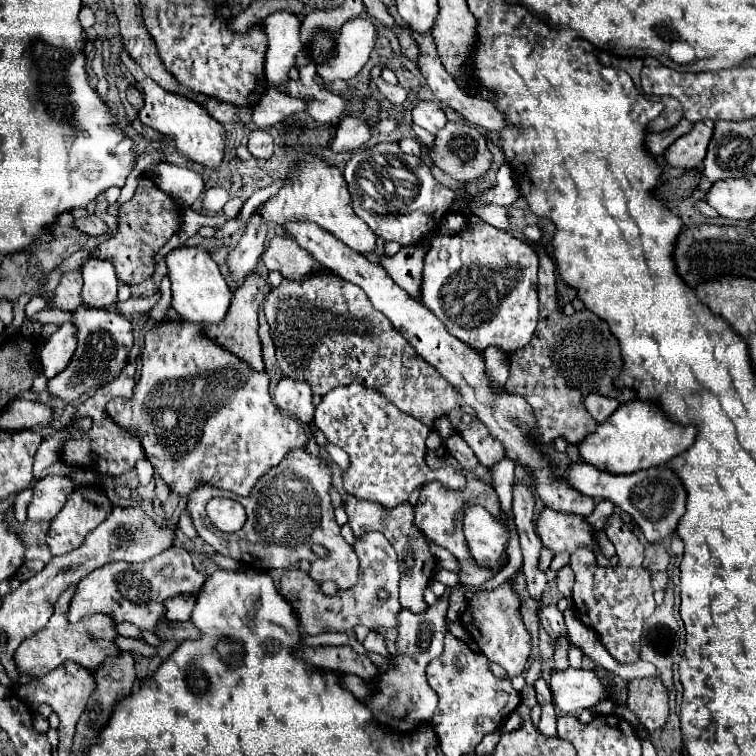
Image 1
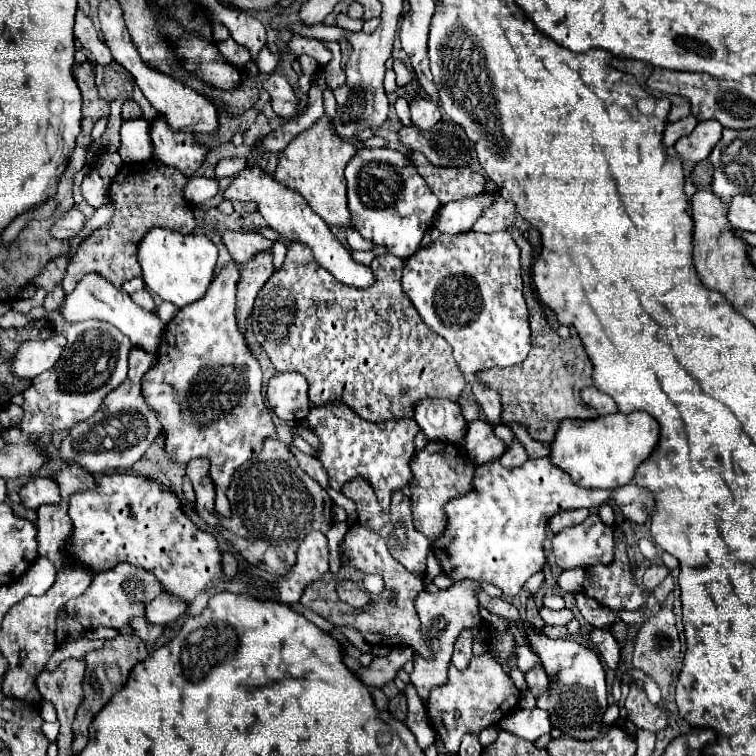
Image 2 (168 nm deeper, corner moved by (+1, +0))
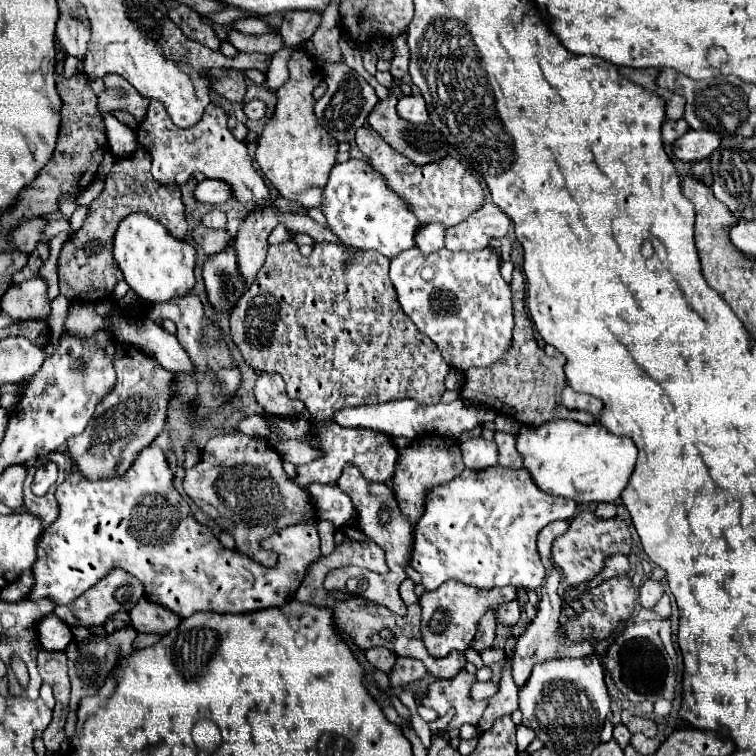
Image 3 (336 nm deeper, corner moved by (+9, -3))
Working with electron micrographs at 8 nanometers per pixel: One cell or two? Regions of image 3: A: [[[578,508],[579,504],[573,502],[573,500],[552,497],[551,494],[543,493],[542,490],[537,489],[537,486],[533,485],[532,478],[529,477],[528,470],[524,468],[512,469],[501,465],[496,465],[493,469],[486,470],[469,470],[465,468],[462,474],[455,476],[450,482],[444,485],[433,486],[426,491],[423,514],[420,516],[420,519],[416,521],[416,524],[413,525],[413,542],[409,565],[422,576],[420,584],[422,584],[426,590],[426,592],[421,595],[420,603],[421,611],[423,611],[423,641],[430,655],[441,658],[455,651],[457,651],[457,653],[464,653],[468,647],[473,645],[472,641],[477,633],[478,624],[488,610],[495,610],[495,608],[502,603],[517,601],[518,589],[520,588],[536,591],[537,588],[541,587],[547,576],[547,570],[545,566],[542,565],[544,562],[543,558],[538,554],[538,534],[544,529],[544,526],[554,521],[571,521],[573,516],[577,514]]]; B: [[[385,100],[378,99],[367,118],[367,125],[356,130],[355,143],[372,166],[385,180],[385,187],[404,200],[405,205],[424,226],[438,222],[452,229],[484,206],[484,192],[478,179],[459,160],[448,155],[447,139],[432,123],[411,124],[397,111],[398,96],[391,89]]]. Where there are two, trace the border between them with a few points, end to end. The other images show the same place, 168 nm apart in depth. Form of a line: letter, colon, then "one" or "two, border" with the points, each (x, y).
A: two, border (519, 588), (508, 585), (485, 589), (452, 578), (435, 589), (426, 591)
B: two, border (367, 125), (400, 154), (414, 163), (428, 163), (447, 155)

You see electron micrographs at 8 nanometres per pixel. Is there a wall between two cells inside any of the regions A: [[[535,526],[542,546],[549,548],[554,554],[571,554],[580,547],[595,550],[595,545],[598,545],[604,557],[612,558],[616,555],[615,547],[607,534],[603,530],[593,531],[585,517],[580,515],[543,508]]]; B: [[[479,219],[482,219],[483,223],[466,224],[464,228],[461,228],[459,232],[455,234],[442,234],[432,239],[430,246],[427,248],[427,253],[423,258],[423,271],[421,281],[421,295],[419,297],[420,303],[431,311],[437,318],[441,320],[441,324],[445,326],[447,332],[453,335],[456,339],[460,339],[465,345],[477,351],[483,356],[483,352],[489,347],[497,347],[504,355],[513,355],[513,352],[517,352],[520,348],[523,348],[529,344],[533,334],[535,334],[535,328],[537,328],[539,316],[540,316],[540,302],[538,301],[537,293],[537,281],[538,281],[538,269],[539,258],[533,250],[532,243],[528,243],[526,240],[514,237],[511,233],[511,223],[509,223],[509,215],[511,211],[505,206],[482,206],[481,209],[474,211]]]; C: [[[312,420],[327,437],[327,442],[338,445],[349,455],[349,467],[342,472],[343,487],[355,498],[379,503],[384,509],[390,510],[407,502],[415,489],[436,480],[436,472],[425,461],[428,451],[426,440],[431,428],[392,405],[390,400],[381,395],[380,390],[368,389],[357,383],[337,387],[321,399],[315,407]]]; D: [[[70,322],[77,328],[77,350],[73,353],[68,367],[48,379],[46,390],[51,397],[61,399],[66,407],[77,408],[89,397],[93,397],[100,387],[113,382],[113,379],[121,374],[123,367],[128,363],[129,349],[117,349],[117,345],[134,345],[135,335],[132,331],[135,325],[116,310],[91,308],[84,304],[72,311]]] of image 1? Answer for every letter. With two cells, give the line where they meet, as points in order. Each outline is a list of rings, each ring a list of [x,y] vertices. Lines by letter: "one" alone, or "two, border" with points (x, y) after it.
A: one
B: two, border (483, 222), (497, 228), (510, 232)
C: one
D: one

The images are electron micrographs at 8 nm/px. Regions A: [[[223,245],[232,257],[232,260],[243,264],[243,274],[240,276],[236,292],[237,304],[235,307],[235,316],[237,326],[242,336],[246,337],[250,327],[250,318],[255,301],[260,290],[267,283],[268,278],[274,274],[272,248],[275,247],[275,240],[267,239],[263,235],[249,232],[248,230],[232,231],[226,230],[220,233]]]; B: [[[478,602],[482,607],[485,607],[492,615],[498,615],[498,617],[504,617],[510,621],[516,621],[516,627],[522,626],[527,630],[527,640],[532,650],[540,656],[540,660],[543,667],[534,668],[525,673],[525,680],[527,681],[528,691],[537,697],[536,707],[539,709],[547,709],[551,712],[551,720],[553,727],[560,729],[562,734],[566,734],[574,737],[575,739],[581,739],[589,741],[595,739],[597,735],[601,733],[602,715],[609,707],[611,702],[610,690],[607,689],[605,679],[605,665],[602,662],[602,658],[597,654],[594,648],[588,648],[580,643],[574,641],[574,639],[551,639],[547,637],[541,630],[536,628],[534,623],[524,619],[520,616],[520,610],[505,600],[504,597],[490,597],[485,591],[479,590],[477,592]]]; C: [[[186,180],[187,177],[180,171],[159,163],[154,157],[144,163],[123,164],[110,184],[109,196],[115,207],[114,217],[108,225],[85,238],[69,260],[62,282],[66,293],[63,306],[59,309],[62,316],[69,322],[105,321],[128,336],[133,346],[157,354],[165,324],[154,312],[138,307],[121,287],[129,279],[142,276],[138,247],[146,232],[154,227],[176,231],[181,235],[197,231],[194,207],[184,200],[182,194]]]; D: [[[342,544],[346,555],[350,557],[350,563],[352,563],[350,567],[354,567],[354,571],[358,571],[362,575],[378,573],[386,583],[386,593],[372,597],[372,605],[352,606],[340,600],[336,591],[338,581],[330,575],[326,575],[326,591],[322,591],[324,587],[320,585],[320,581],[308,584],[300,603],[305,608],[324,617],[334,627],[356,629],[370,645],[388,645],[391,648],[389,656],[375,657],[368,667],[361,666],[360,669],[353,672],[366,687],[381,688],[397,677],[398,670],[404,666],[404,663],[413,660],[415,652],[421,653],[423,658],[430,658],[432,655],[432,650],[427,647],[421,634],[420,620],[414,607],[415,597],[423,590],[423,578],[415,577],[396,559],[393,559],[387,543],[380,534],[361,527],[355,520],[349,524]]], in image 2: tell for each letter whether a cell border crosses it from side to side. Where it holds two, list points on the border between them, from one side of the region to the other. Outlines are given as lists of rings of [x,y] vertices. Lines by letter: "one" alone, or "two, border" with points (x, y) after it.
A: two, border (270, 252), (258, 253), (243, 264)
B: two, border (544, 667), (544, 671), (549, 677), (548, 687), (544, 694), (537, 697)
C: two, border (120, 288), (100, 273), (91, 271), (66, 294)
D: two, border (391, 648), (396, 644), (403, 643), (415, 651)

